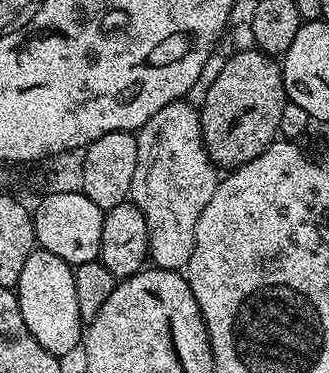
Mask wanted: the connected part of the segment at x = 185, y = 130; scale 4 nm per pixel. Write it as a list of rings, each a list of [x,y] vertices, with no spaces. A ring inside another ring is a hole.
[[[187,99],[176,100],[173,104],[162,106],[158,114],[151,116],[138,129],[136,145],[138,166],[134,166],[130,200],[138,206],[138,210],[142,210],[142,218],[146,218],[148,260],[158,268],[187,269],[190,254],[194,254],[194,230],[198,226],[198,218],[202,218],[202,210],[206,210],[206,202],[210,202],[218,183],[218,169],[208,156],[202,138],[198,108],[188,103]]]

